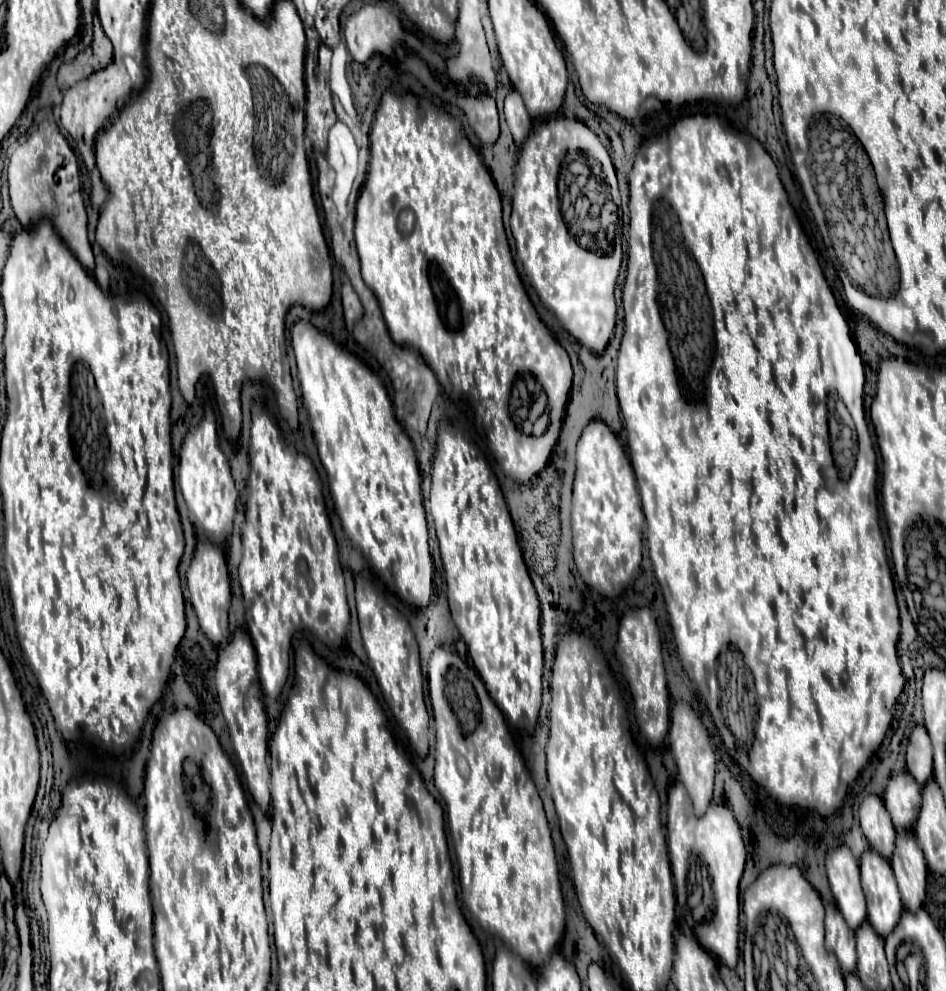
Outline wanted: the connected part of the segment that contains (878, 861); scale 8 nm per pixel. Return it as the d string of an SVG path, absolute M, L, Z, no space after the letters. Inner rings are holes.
M868 849L860 859L860 873L868 903L868 923L872 923L872 929L880 937L886 937L892 933L892 927L896 927L904 911L892 867L884 857Z

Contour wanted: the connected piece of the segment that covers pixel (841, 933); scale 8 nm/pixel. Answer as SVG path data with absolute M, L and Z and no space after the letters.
M826 903L824 927L826 927L824 929L826 949L838 957L838 963L844 973L854 973L856 971L856 937L854 937L854 931L842 919L834 903Z

